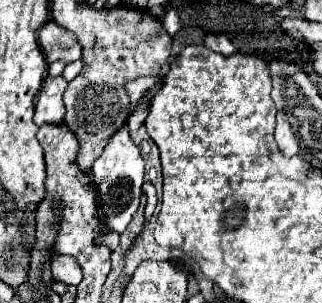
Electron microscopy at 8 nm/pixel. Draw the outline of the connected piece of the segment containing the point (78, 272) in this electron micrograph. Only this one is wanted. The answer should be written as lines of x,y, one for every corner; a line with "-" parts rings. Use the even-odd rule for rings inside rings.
54,256
50,262
52,280
78,286
82,280
82,268
74,256

